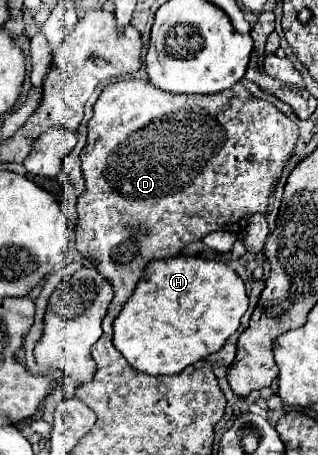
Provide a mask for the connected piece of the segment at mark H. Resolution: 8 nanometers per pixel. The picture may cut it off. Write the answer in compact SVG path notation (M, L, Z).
M174 256L168 260L154 260L140 278L134 294L124 304L114 320L116 350L144 374L176 374L186 366L218 352L226 340L238 330L240 318L248 308L248 296L242 278L226 264L194 256Z

